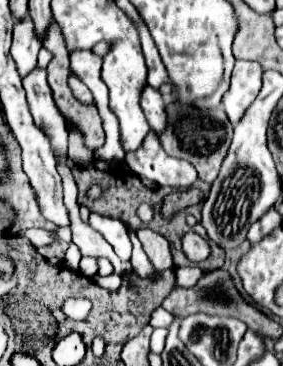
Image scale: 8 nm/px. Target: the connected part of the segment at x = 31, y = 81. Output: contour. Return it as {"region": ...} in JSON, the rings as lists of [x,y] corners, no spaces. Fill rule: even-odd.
{"region":[[[33,68],[23,78],[23,86],[27,92],[27,102],[29,102],[29,110],[33,114],[33,120],[37,122],[37,126],[41,126],[45,130],[45,134],[49,134],[53,152],[65,154],[69,132],[65,128],[63,116],[55,108],[51,88],[47,84],[47,70],[45,68]]]}

